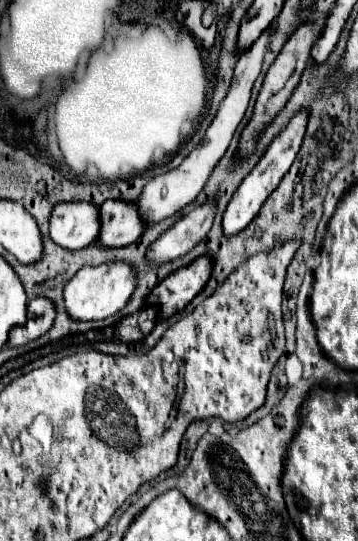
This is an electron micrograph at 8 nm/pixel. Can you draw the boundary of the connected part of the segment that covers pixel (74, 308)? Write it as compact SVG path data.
M115 261L115 263L103 263L103 265L87 265L87 269L81 269L75 273L75 277L65 285L65 309L67 315L77 321L99 321L109 315L115 315L121 311L127 301L131 299L131 293L137 287L135 269L129 261Z

